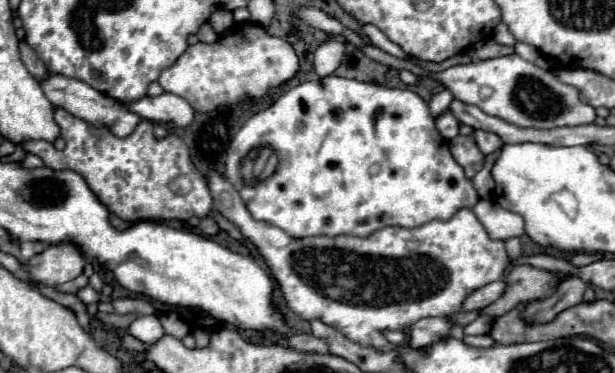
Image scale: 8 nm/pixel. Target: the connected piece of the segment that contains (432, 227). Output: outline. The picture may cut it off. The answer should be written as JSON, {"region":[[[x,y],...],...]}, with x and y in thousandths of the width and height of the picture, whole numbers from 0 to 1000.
{"region":[[[341,458],[335,469],[338,507],[348,534],[348,560],[380,598],[393,630],[410,646],[433,705],[442,721],[442,737],[455,759],[455,775],[468,807],[468,823],[485,839],[488,850],[507,861],[520,850],[527,866],[553,882],[566,909],[592,925],[592,930],[608,930],[615,941],[637,941],[641,925],[628,914],[621,887],[657,887],[660,914],[663,903],[663,871],[686,850],[725,850],[741,834],[748,834],[748,818],[758,791],[767,780],[816,748],[823,710],[826,710],[826,684],[820,668],[816,646],[803,646],[793,635],[790,614],[784,598],[774,587],[774,576],[764,560],[748,560],[735,587],[715,592],[706,587],[686,609],[676,614],[654,614],[654,609],[628,609],[611,625],[605,625],[595,641],[572,635],[572,630],[556,630],[556,635],[494,635],[494,641],[475,641],[452,609],[442,609],[436,598],[410,587],[403,571],[397,539],[390,534],[387,512],[377,501],[377,491],[354,458]]]}

